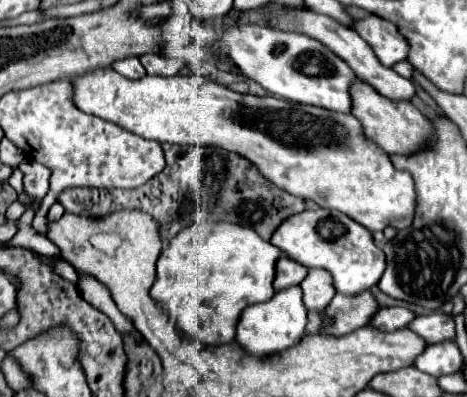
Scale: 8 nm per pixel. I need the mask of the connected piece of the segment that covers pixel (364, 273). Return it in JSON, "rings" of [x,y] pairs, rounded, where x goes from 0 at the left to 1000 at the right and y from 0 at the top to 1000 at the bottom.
{"rings":[[[651,529],[600,564],[578,610],[655,675],[694,675],[711,690],[728,741],[771,741],[809,715],[822,685],[822,635],[801,615],[792,579],[724,529]]]}

